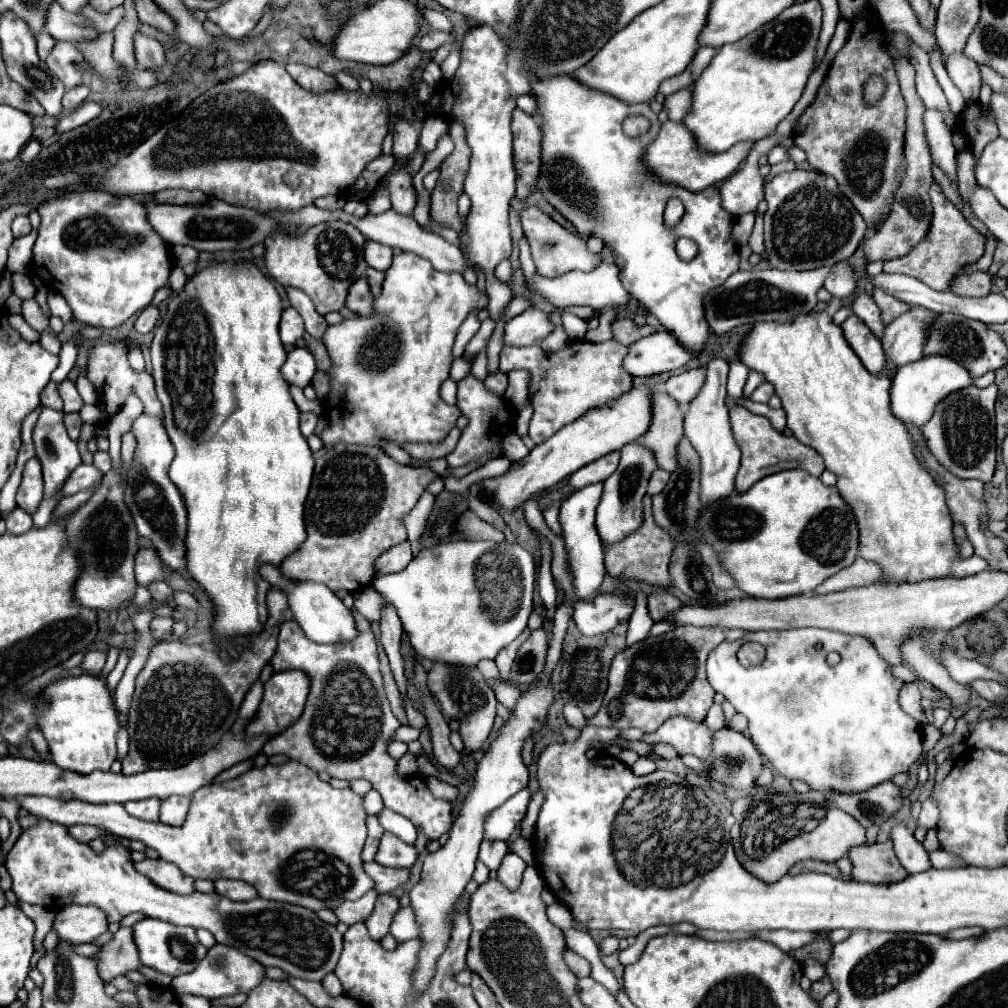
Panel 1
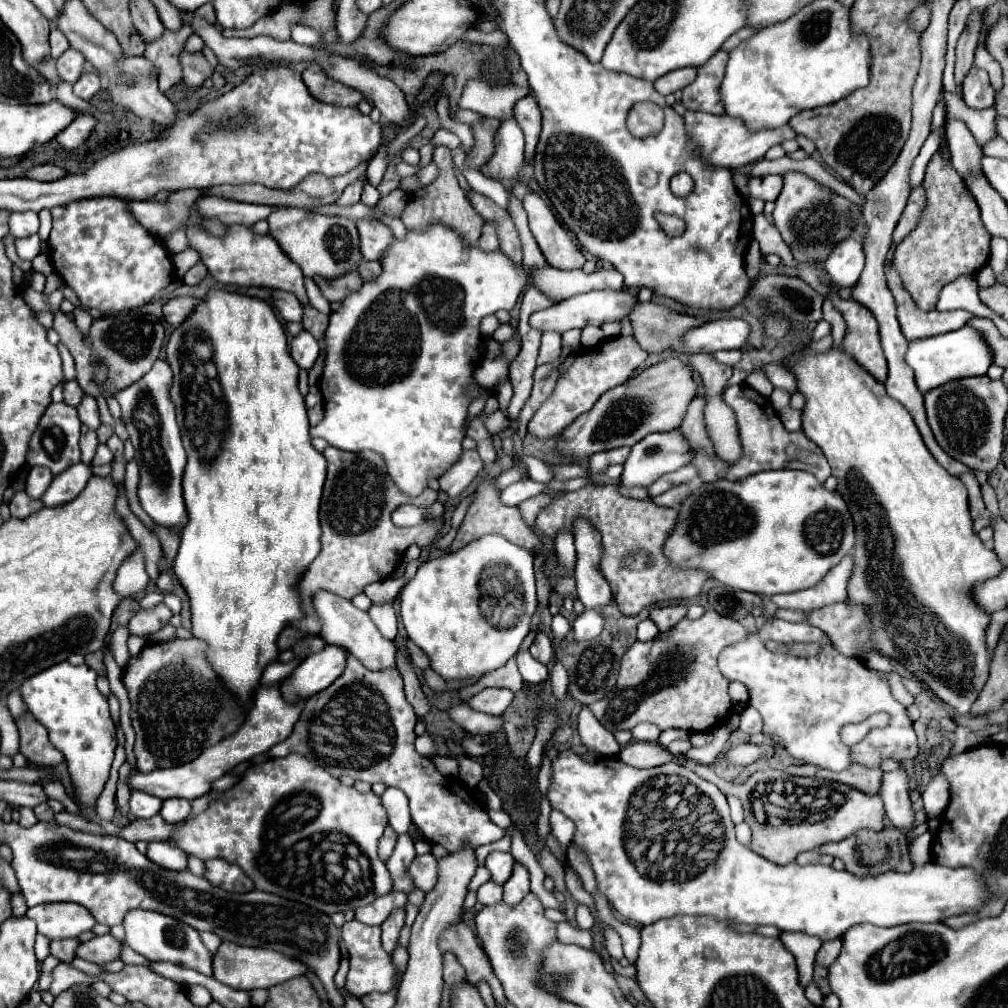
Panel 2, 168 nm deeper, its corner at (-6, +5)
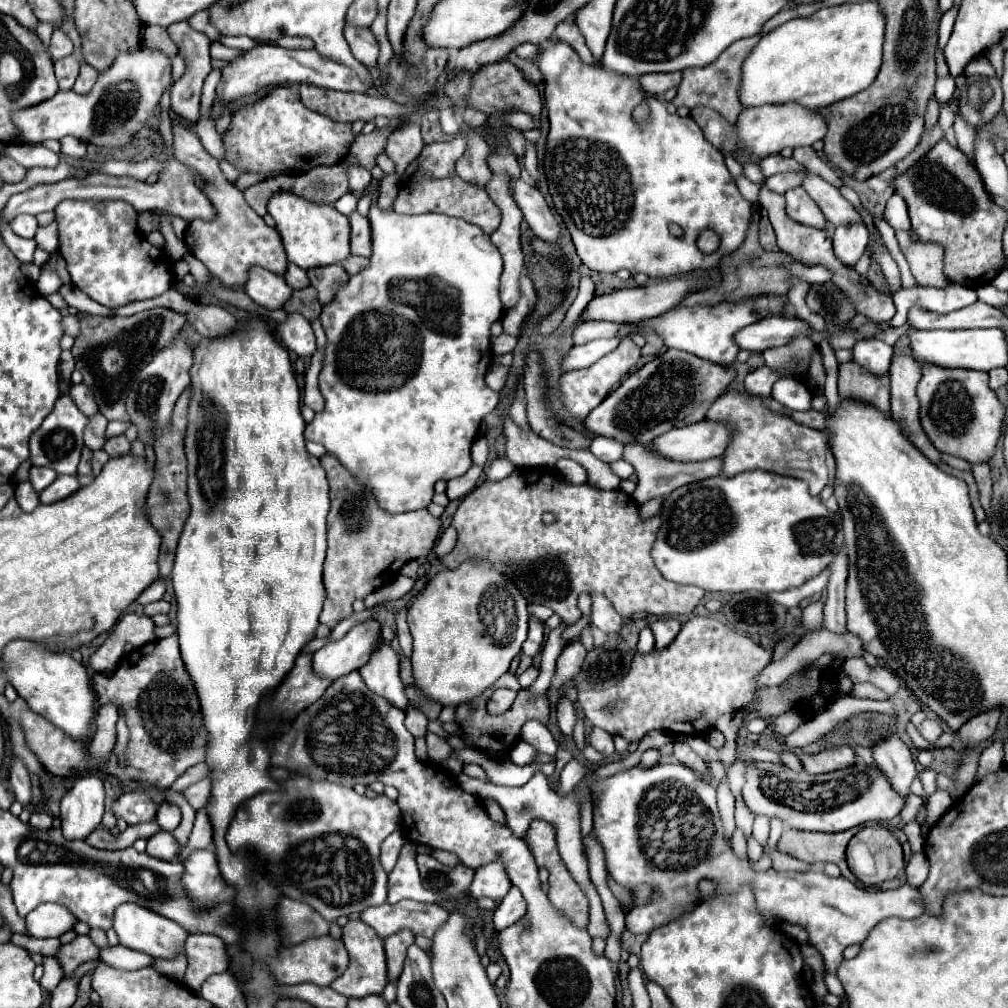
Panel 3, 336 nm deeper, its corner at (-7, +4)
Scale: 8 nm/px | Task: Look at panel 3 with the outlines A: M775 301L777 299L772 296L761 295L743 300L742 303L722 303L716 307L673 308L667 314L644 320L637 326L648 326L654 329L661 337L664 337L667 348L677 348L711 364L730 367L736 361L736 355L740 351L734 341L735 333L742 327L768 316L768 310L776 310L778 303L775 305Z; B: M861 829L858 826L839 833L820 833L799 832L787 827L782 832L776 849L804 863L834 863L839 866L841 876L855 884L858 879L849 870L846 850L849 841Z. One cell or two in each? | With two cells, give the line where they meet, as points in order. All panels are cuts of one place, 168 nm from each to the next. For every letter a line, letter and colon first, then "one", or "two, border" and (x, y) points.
A: one
B: one

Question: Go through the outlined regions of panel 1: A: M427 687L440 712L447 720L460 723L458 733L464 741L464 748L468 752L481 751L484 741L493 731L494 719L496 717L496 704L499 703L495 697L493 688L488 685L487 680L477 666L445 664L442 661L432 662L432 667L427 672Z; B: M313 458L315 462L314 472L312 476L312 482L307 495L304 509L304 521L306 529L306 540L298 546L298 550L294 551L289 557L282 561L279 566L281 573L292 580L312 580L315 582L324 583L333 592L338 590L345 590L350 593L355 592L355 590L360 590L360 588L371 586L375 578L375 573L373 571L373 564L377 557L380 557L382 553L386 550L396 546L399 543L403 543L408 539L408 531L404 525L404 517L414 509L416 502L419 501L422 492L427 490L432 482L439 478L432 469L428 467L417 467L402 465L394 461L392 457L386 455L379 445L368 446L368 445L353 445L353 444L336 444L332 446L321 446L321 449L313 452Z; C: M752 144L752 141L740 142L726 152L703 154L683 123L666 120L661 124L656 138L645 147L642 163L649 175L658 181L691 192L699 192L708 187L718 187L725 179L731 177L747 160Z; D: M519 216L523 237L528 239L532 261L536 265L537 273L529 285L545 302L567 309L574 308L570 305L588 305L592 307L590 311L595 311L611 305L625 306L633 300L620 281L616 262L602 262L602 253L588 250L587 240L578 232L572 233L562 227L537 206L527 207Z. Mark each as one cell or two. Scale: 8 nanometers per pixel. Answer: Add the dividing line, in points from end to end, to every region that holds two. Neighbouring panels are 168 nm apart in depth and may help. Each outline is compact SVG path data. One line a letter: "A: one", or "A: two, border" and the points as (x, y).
A: one
B: one
C: one
D: two, border (603, 262), (600, 262), (589, 271), (574, 269), (554, 277), (546, 277), (536, 273)

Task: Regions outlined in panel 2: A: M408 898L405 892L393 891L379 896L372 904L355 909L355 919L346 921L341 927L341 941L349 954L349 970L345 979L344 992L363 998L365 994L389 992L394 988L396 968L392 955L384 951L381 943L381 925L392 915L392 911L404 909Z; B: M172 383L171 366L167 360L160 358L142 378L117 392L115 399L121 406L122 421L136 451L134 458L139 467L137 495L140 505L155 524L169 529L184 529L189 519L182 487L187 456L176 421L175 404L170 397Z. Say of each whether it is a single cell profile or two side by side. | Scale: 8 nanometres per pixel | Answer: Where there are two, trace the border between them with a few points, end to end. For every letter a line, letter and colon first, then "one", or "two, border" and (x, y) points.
A: two, border (354, 919), (368, 925), (380, 927)
B: one

